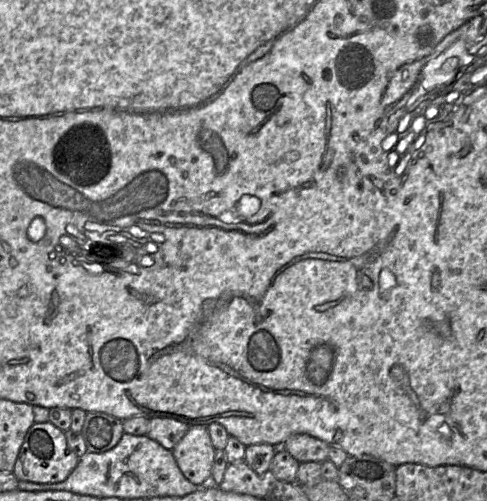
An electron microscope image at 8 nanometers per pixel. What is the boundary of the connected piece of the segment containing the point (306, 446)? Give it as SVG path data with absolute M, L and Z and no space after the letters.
M299 433L289 436L283 446L299 463L328 460L329 444L323 440Z

